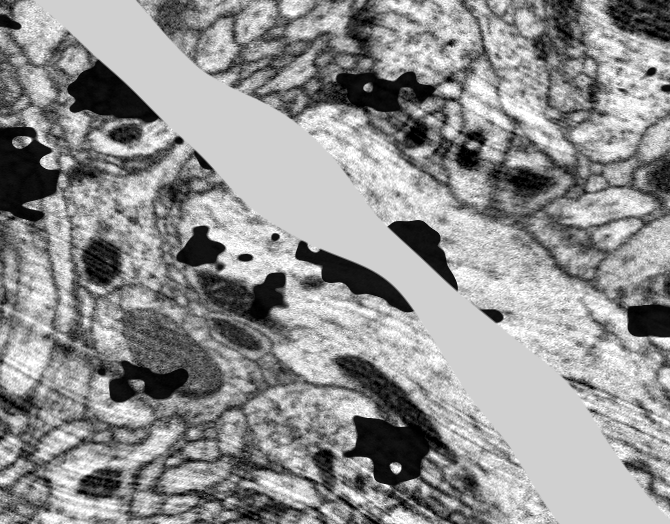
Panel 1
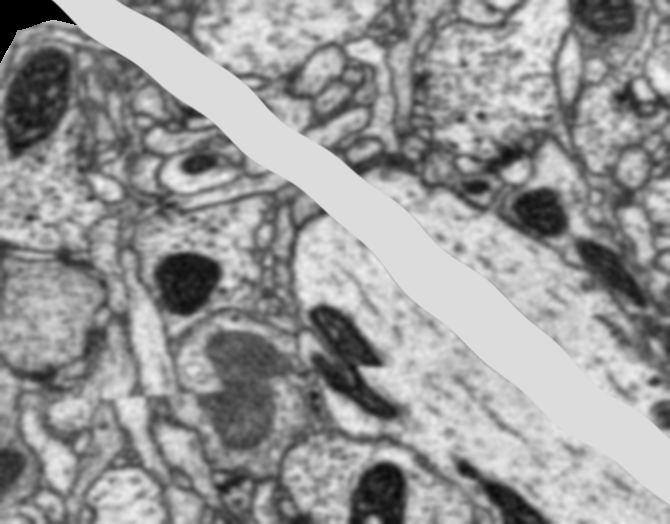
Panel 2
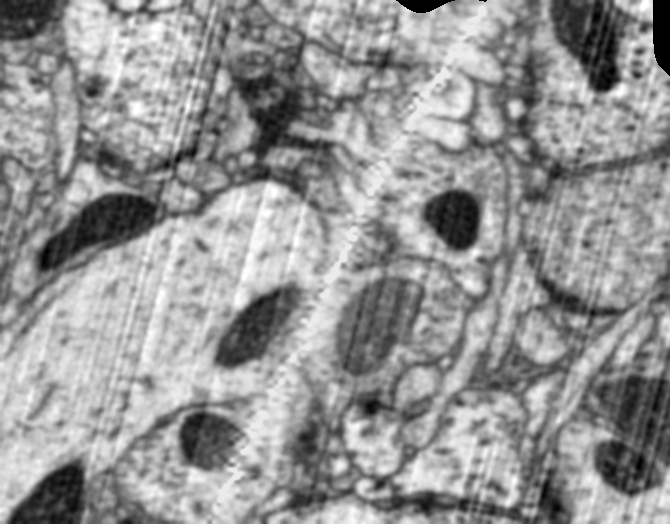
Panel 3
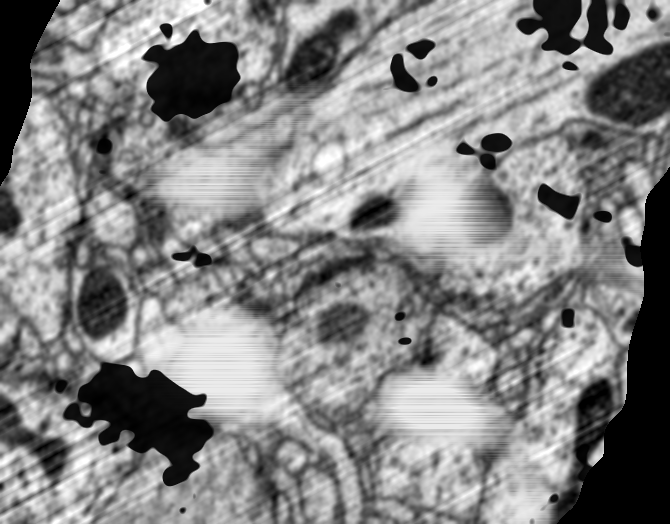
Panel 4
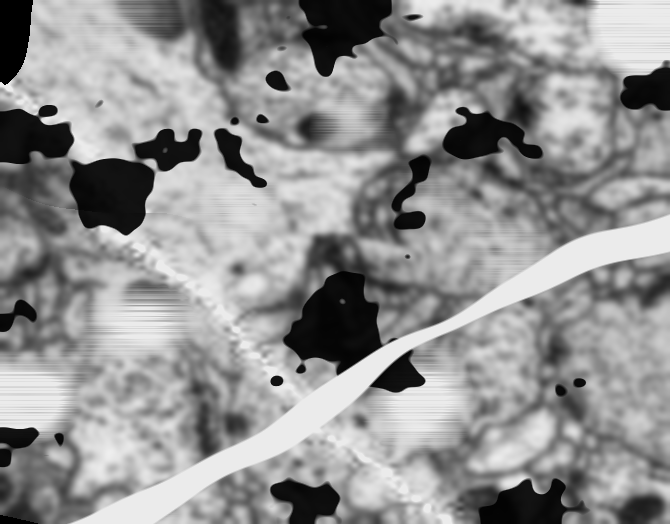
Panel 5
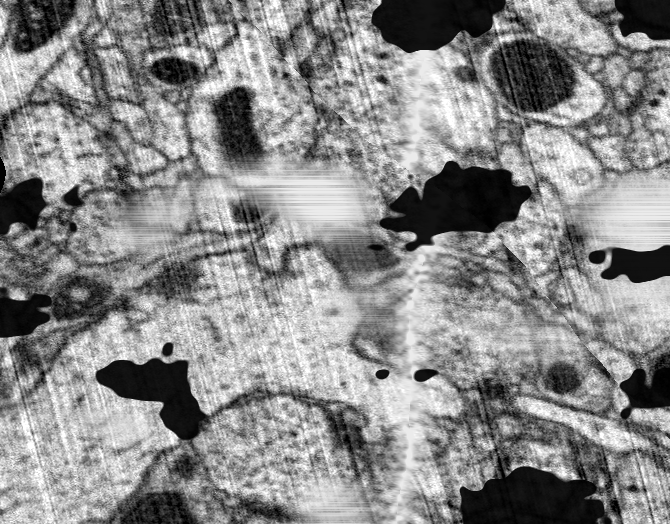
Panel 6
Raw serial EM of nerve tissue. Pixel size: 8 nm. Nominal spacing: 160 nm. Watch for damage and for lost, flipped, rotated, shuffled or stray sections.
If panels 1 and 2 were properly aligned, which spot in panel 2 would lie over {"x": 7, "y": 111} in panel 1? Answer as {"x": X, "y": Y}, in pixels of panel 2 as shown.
{"x": 73, "y": 152}

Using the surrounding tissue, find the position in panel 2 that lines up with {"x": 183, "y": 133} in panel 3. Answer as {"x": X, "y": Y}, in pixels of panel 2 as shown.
{"x": 471, "y": 134}

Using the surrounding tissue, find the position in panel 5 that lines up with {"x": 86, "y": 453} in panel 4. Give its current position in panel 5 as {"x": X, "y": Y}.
{"x": 633, "y": 489}

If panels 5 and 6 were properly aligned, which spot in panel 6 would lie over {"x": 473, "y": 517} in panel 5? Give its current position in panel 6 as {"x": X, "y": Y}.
{"x": 536, "y": 80}

